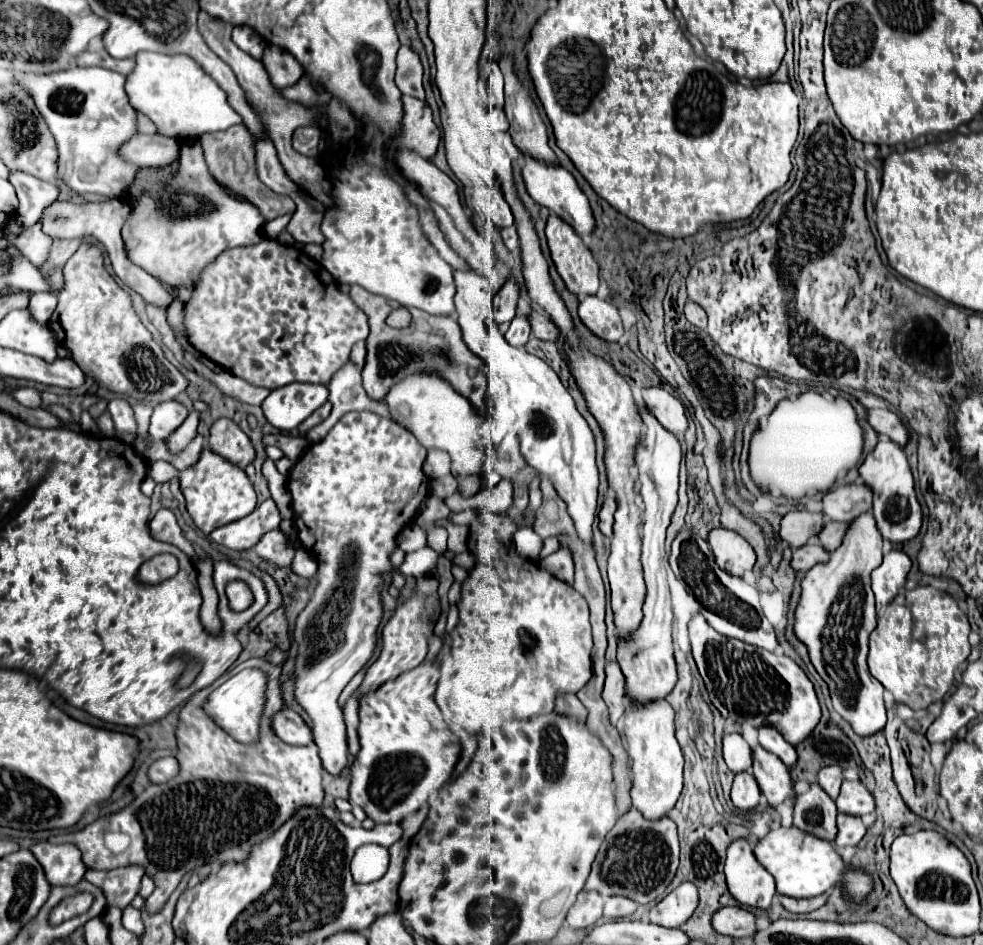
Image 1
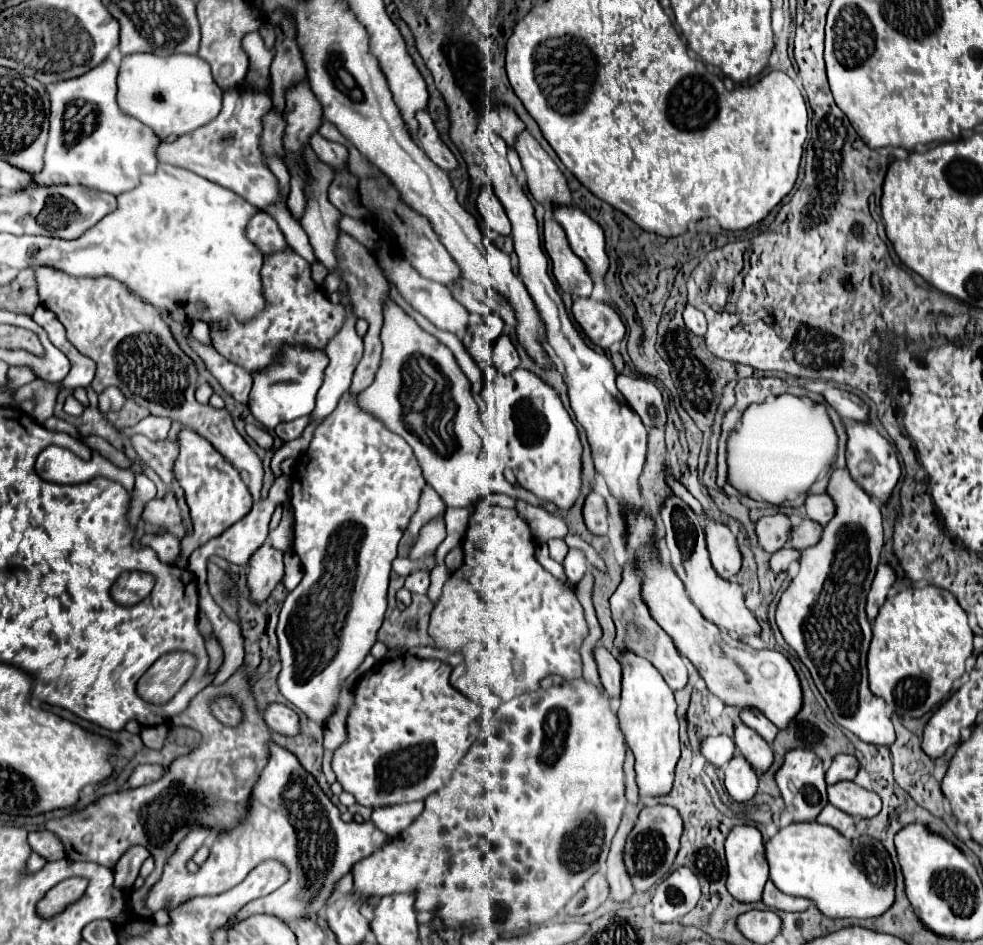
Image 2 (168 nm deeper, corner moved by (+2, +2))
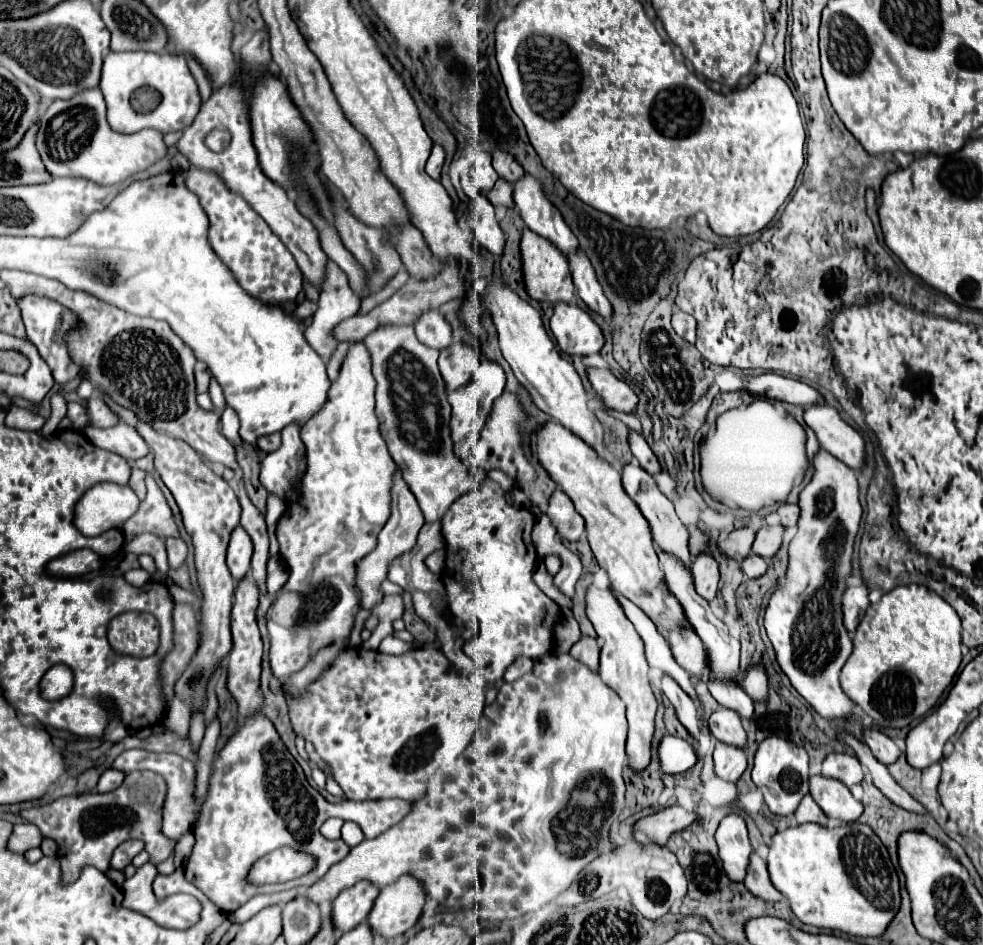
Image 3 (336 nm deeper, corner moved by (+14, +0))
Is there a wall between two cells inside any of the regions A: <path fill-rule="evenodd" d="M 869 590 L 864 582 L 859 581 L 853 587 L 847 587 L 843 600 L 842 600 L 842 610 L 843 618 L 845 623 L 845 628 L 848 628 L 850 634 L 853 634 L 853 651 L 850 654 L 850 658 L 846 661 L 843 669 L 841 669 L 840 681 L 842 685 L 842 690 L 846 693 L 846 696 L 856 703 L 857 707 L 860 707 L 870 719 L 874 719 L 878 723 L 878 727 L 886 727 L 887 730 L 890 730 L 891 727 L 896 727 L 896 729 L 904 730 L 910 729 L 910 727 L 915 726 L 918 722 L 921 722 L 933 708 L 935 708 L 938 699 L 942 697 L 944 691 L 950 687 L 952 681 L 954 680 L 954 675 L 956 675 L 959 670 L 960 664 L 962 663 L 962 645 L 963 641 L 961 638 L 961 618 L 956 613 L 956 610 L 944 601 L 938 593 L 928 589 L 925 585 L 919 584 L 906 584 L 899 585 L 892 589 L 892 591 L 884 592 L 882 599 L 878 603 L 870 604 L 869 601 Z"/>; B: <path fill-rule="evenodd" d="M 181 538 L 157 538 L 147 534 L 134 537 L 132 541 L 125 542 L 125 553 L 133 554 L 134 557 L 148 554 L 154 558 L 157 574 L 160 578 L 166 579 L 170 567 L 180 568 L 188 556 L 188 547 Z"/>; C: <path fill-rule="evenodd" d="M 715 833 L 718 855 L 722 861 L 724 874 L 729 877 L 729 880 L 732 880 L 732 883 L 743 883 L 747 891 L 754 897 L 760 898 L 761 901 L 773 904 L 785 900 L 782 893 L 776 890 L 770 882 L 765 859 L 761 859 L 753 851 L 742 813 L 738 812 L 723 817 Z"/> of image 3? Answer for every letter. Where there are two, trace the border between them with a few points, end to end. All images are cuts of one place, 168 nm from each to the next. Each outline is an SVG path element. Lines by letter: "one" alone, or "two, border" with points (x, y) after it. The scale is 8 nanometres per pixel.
A: two, border (870, 604), (860, 619), (854, 634)
B: two, border (164, 539), (167, 563), (170, 566)
C: two, border (753, 852), (749, 856), (743, 882)

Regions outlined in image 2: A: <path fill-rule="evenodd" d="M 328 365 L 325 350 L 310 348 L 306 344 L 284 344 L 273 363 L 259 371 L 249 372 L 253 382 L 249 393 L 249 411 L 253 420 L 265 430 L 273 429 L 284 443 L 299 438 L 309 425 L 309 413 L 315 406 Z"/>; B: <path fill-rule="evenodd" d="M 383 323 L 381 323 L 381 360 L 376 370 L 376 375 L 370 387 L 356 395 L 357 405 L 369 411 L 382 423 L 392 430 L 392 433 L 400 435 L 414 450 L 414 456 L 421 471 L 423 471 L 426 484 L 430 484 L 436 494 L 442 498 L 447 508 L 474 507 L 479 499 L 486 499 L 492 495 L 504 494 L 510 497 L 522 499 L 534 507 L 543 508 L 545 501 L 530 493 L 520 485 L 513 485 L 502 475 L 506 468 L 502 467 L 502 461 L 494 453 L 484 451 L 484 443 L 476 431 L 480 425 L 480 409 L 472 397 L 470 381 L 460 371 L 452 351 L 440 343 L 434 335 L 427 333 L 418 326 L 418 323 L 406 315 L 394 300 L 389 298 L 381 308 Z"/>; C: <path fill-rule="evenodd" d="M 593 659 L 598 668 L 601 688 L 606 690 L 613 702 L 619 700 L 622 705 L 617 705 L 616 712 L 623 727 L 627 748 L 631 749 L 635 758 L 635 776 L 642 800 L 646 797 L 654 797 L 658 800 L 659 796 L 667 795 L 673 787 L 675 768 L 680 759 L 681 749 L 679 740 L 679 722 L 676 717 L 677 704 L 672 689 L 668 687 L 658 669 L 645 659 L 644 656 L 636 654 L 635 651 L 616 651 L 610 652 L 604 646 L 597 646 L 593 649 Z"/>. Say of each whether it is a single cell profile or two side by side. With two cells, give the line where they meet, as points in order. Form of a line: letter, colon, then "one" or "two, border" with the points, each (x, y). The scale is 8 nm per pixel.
A: two, border (308, 416), (299, 416), (293, 420), (280, 422), (273, 429)
B: one
C: two, border (616, 653), (615, 655), (621, 668), (619, 699)

